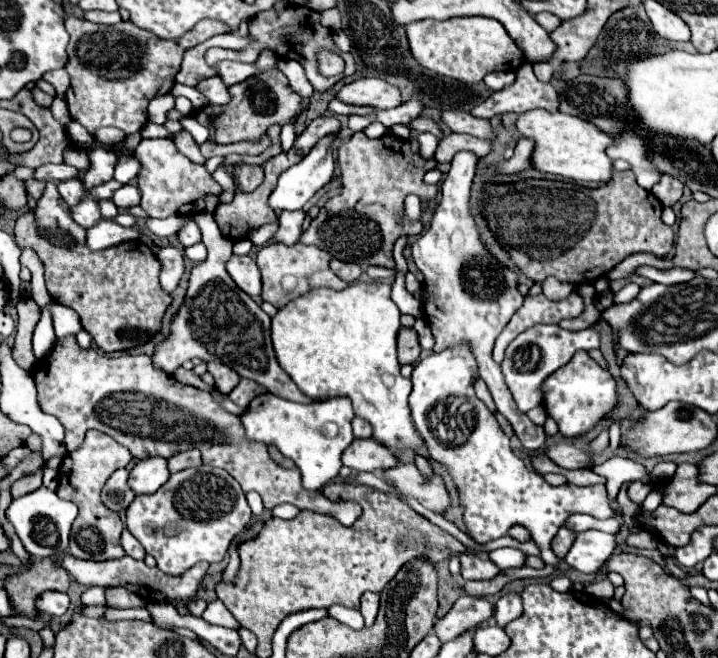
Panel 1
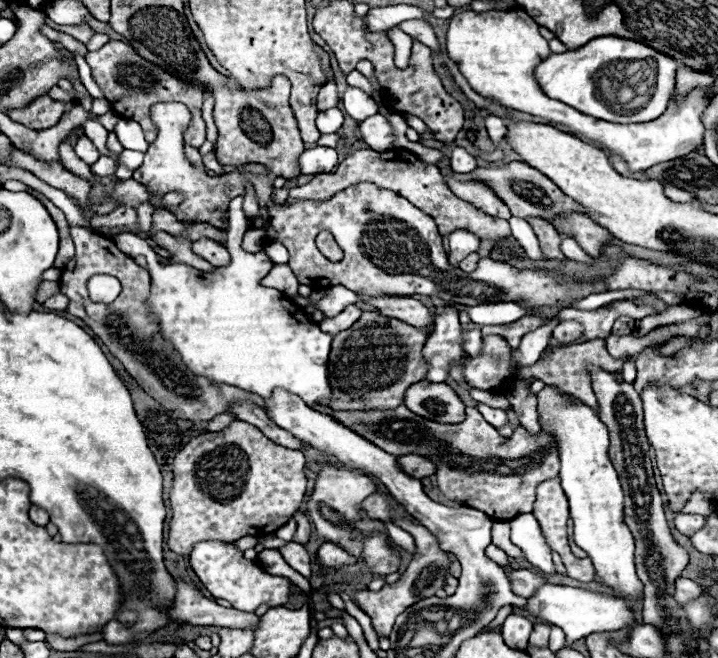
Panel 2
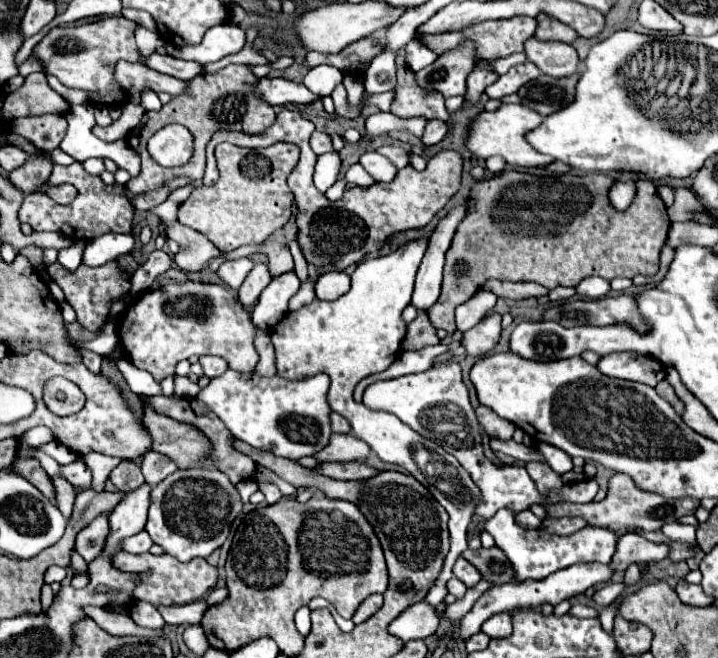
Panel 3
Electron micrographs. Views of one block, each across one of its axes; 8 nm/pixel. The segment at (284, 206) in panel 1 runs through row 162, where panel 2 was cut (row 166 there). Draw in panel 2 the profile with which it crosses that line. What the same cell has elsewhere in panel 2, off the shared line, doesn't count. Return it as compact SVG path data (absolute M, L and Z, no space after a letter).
M316 146L310 150L304 150L298 158L298 168L302 174L328 174L338 164L338 154L334 148Z

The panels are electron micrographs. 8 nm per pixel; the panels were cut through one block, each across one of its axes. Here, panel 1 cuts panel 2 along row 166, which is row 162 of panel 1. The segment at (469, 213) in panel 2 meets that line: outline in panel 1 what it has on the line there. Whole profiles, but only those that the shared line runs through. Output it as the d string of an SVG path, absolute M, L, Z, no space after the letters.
M418 116L414 122L410 122L408 140L396 138L392 134L368 138L364 132L358 132L348 142L340 144L337 150L339 176L342 180L340 194L324 204L318 218L314 218L310 228L302 232L300 242L320 246L344 262L394 268L394 242L400 236L418 236L422 232L422 218L410 220L404 214L406 196L416 194L422 202L430 202L438 192L436 186L424 182L424 174L436 168L436 158L432 156L430 160L424 160L410 148L410 140L416 140L422 132L432 132L438 140L444 136L434 120Z

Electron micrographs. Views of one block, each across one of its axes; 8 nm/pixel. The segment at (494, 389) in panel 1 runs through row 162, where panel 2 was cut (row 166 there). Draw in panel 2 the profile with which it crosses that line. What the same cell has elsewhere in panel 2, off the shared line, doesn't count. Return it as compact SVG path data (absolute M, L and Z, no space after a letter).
M456 146L452 150L452 154L450 154L450 166L452 166L454 172L468 174L468 172L472 172L476 168L476 158L470 152L466 152L464 148Z

